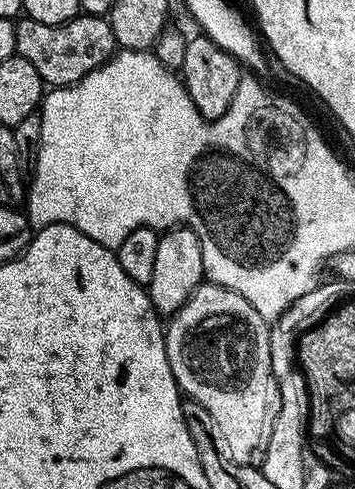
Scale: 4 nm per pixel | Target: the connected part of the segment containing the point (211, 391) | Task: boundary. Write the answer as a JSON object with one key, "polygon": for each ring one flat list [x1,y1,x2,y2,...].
{"polygon":[[209,281,198,286,165,326,167,359,176,384,187,398,197,400,209,412,219,453,242,466,262,467,273,424,277,424,277,412,281,412,281,392,269,360,270,335,269,323,245,296,237,296,237,292]]}

